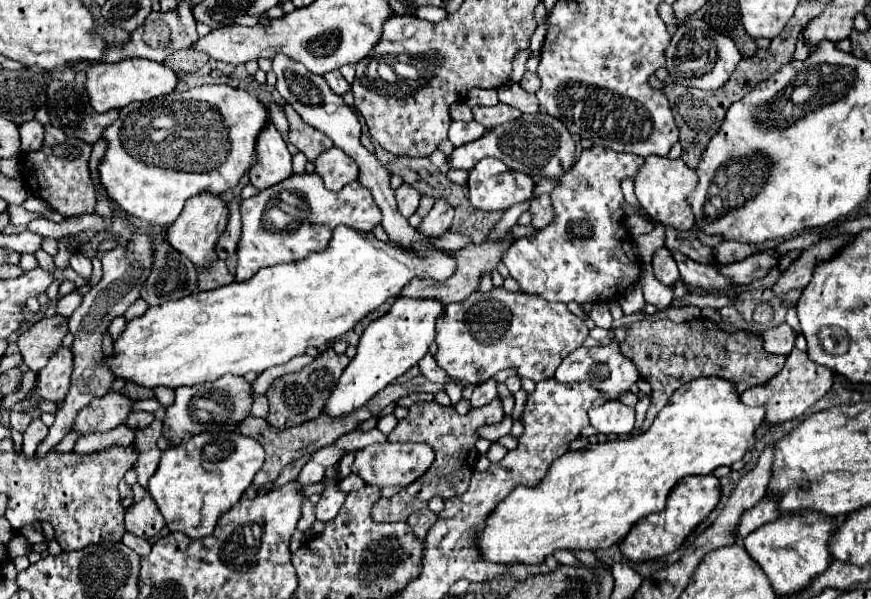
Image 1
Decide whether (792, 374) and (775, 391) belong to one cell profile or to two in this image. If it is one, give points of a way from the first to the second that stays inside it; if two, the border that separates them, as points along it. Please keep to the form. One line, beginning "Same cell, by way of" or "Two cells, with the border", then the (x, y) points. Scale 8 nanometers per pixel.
Same cell, by way of (792, 396)

